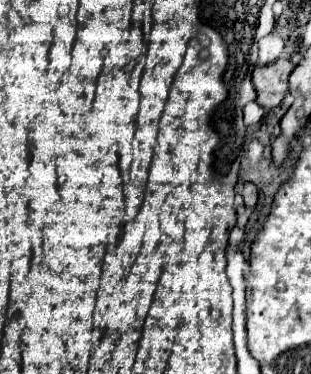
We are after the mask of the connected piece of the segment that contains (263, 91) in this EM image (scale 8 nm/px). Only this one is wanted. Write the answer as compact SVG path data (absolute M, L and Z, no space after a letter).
M277 59L269 65L255 65L253 71L253 87L257 91L257 103L261 107L273 109L277 107L287 93L287 79L293 71L293 63L289 59Z

